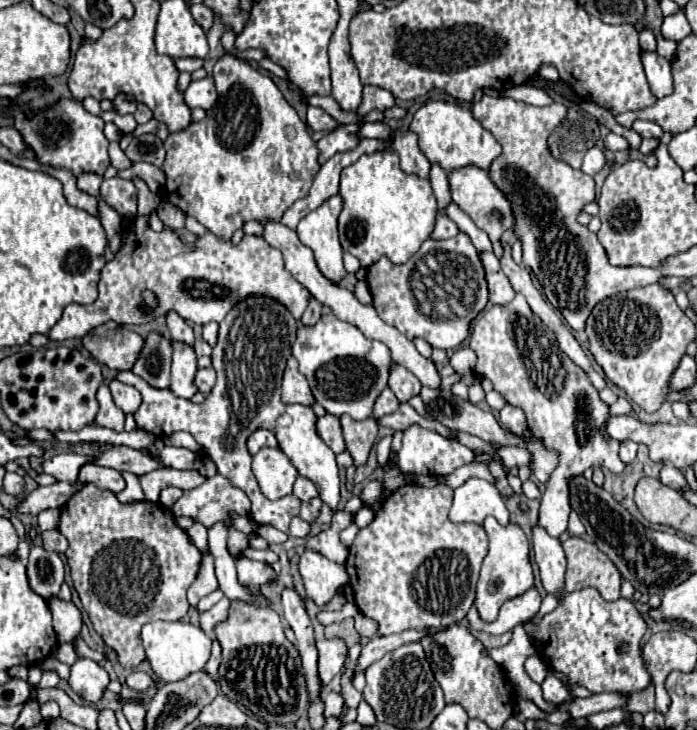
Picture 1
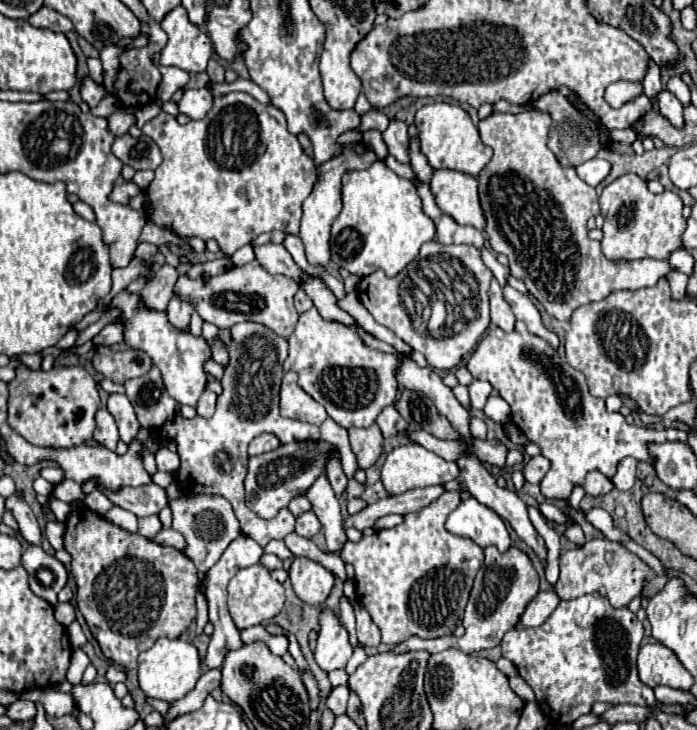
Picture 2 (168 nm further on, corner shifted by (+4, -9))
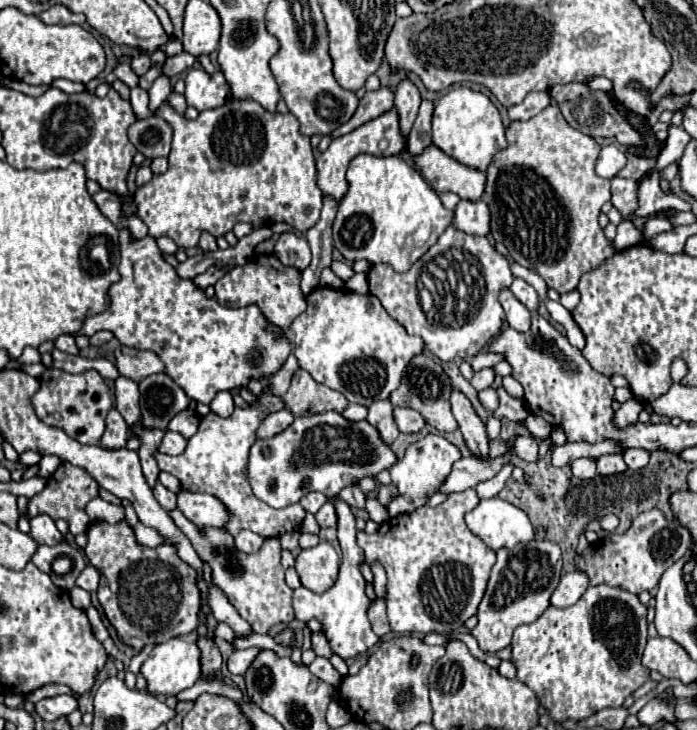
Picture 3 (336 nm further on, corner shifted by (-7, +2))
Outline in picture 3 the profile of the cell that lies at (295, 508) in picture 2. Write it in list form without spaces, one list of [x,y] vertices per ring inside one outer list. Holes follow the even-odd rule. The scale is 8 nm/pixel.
[[[309,492],[309,494],[305,494],[303,498],[301,498],[301,506],[307,510],[307,512],[311,512],[311,514],[315,514],[323,504],[327,502],[327,496],[323,496],[321,492]]]

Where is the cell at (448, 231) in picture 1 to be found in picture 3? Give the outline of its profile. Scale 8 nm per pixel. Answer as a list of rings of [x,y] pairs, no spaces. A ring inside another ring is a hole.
[[[461,200],[455,208],[453,226],[467,234],[489,236],[489,208],[487,208],[487,204],[483,200],[481,202]]]

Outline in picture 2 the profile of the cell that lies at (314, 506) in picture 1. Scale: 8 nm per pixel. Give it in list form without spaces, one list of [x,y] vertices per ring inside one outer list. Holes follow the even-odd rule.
[[[306,511],[302,513],[300,517],[296,517],[296,533],[300,537],[306,537],[306,539],[312,539],[318,531],[320,531],[320,521],[318,517],[314,515],[314,511]]]

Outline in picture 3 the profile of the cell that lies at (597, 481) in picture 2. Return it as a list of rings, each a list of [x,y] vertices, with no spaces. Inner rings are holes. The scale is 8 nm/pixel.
[[[607,454],[597,458],[597,474],[599,476],[611,476],[611,474],[621,474],[627,470],[627,464],[623,462],[621,454]]]

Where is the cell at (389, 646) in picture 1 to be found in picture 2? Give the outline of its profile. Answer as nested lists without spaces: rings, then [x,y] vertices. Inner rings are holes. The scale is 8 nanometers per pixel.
[[[486,547],[484,553],[486,553],[486,561],[474,579],[474,587],[470,591],[468,607],[464,613],[466,633],[462,637],[438,637],[438,639],[410,637],[402,641],[400,645],[396,645],[392,653],[404,653],[404,651],[440,653],[452,647],[464,653],[478,653],[482,649],[494,649],[500,645],[504,633],[516,627],[516,623],[520,621],[520,615],[524,613],[524,607],[528,607],[528,603],[538,595],[540,579],[530,557],[516,547],[510,547],[506,553],[500,553],[496,547]]]

